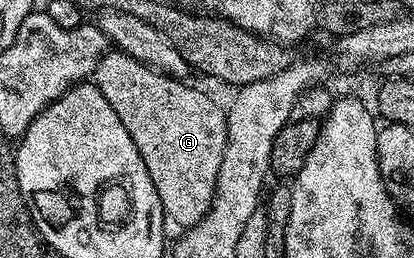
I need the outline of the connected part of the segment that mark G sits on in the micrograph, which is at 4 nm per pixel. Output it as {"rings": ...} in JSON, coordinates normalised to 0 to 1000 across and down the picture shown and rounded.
{"rings":[[[266,198],[244,225],[222,310],[336,570],[401,845],[435,880],[478,872],[514,795],[548,554],[546,426],[500,364],[447,329],[457,322],[403,298],[290,198]]]}

